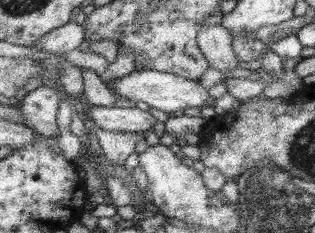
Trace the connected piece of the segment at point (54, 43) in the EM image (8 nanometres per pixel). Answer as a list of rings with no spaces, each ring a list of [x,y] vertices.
[[[71,20],[67,26],[61,26],[57,30],[51,30],[51,34],[43,36],[35,48],[45,52],[69,52],[79,48],[79,44],[85,40],[85,26]]]

